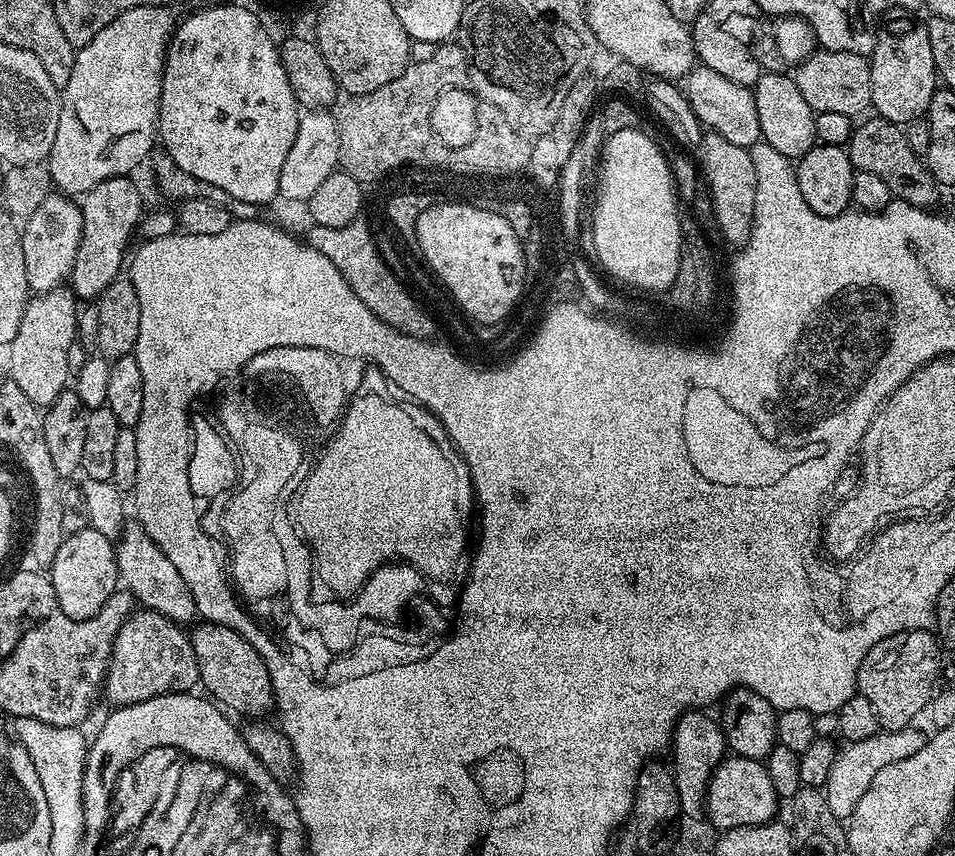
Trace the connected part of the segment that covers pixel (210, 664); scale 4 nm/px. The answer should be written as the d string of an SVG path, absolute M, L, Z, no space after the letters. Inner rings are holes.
M200 622L191 629L190 639L194 646L194 658L198 658L200 684L217 705L223 706L229 713L252 716L248 718L264 718L268 711L273 711L276 695L270 682L270 670L266 670L262 654L258 654L258 650L254 650L242 634L221 624Z

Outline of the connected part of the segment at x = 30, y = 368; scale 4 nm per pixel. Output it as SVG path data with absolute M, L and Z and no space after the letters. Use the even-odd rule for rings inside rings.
M61 286L50 289L48 292L33 295L22 314L22 326L18 326L18 334L14 334L12 343L7 345L8 368L12 371L9 372L10 378L18 384L22 393L26 394L34 405L47 406L52 404L54 398L58 398L58 394L65 391L67 384L64 383L67 380L69 383L68 355L70 354L70 346L77 343L77 315L78 300L71 287Z

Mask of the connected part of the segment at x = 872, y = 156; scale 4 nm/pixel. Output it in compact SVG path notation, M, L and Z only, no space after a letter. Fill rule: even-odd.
M875 114L864 119L853 127L852 137L846 145L853 169L856 172L878 174L878 178L882 178L882 182L890 186L895 199L910 202L915 208L931 209L935 205L932 203L936 200L938 185L929 177L922 157L914 150L910 150L910 142L906 142L905 129Z

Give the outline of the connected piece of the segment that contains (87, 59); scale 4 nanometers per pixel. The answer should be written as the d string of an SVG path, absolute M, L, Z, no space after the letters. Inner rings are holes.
M163 3L134 6L118 14L110 26L102 26L86 46L79 48L74 58L74 70L70 70L70 82L66 82L62 90L58 134L54 134L54 146L46 161L57 193L83 197L84 193L98 186L98 182L106 182L106 178L128 176L134 166L157 147L164 57L168 54L168 43L177 23L178 16Z

